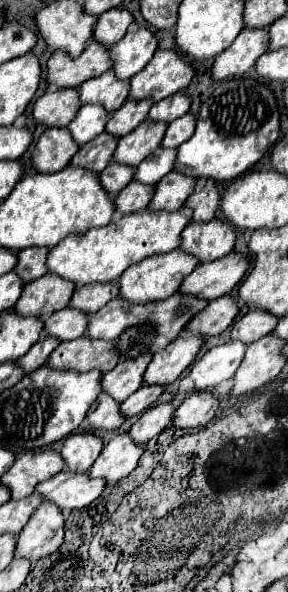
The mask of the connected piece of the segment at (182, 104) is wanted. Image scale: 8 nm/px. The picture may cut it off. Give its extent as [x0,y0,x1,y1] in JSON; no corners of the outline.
[148,93,192,123]

